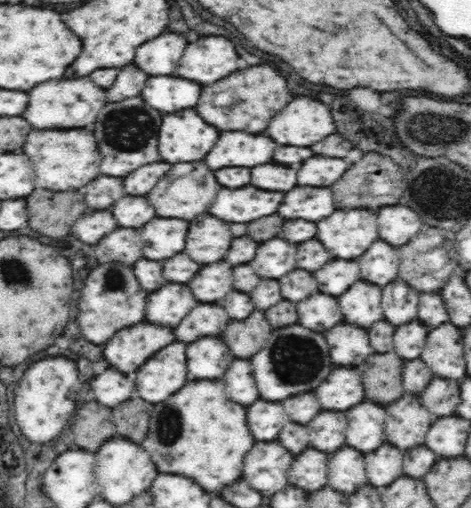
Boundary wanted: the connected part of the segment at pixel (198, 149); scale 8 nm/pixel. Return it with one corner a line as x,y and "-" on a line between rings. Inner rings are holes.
193,108
167,114
159,134
161,160
171,164
203,160
217,136
219,132
211,124
205,124

